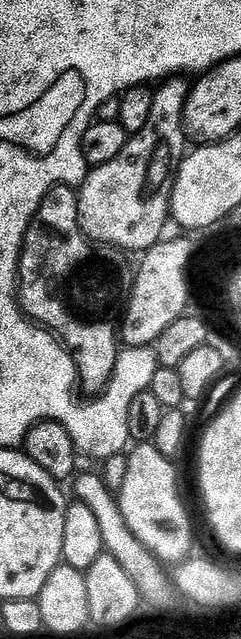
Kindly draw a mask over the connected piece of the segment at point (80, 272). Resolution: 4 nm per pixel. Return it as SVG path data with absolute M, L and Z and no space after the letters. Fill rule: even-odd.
M55 185L53 189L46 195L46 199L40 205L39 211L36 212L35 219L30 223L28 234L24 237L24 247L20 250L20 271L18 274L18 300L27 316L31 318L35 324L51 331L69 350L74 351L74 360L76 362L76 372L78 381L81 386L85 385L92 393L100 393L104 388L109 388L110 382L113 380L116 371L116 359L118 356L118 348L116 349L116 341L118 345L118 325L116 329L116 308L121 308L122 301L116 296L120 293L120 277L116 273L112 273L108 277L108 281L104 281L104 269L100 265L96 265L96 257L92 254L93 246L90 244L84 232L80 230L80 221L78 220L78 203L76 202L78 193L71 185Z

